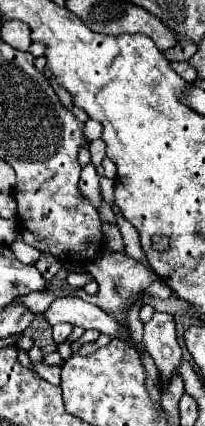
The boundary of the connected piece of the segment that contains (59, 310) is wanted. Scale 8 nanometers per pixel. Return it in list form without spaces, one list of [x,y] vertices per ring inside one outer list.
[[[65,296],[65,298],[55,298],[55,302],[49,306],[49,310],[45,312],[47,322],[53,326],[57,322],[71,322],[73,326],[81,326],[81,328],[95,328],[101,334],[107,334],[111,338],[119,338],[119,340],[127,340],[133,344],[133,348],[137,352],[143,352],[143,346],[137,344],[129,330],[115,320],[115,316],[107,314],[105,310],[101,310],[95,304],[89,304],[81,298],[75,296]]]

